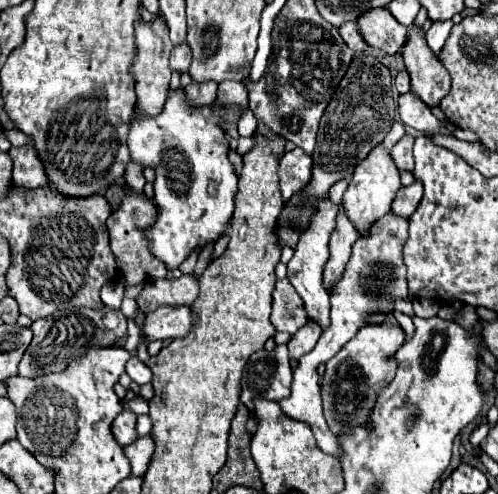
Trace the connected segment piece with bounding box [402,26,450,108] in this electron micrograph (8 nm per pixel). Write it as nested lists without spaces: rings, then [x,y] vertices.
[[[410,26],[410,38],[402,50],[402,56],[410,74],[412,92],[426,106],[438,106],[450,90],[450,74],[426,46],[426,38],[418,26]]]

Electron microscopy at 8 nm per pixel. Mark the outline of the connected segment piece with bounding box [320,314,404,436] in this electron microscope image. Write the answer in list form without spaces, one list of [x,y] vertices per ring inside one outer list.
[[[390,314],[388,322],[382,326],[364,326],[360,334],[348,340],[342,350],[326,362],[326,372],[320,382],[324,418],[336,436],[346,432],[342,428],[368,426],[368,418],[380,390],[384,390],[384,386],[388,386],[396,374],[396,352],[402,342],[404,330]]]

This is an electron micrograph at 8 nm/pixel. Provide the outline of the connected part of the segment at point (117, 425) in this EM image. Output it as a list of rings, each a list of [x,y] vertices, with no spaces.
[[[122,410],[118,414],[118,418],[112,424],[112,432],[114,438],[118,440],[120,446],[128,446],[134,440],[138,440],[138,432],[136,432],[136,414],[132,414],[132,410]]]

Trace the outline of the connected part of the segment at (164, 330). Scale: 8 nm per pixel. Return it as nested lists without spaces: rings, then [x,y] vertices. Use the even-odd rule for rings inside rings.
[[[160,306],[160,310],[154,310],[146,314],[142,324],[142,334],[146,338],[146,344],[154,340],[174,340],[182,338],[192,328],[192,312],[186,306]]]

